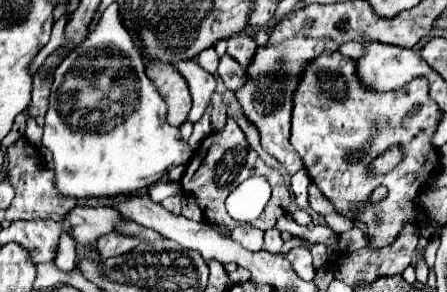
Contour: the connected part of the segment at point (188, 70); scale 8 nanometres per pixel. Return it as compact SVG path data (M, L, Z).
M197 57L185 59L185 61L173 61L171 65L185 77L185 81L189 85L191 99L193 99L189 121L195 123L201 119L201 115L211 99L211 93L215 91L215 77L211 73L207 73L205 69L201 69L201 65L197 63Z

